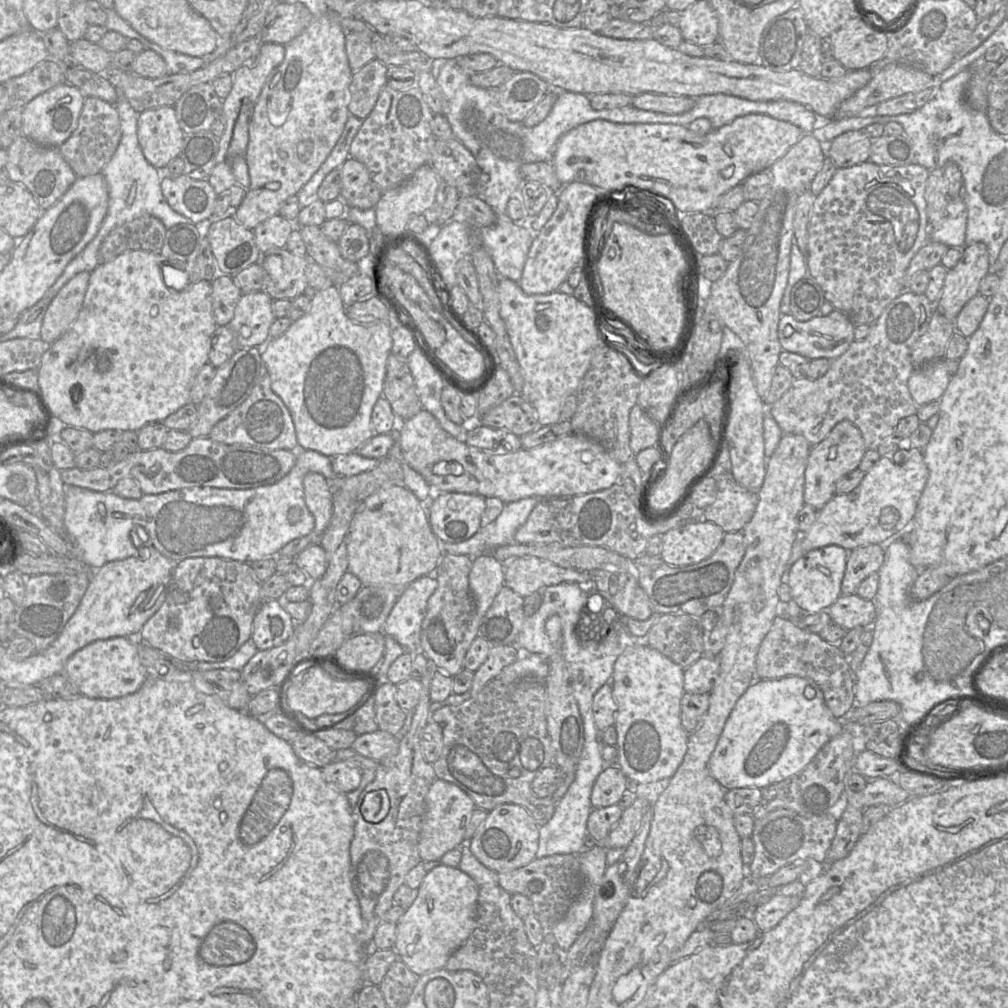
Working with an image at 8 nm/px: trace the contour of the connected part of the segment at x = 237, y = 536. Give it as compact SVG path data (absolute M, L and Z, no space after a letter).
M298 449L297 461L293 468L281 480L276 483L259 486L251 489L229 489L229 488L215 488L215 487L188 487L177 490L170 490L160 494L143 494L139 499L127 499L116 495L113 490L106 492L96 492L86 488L81 488L74 485L64 483L64 500L65 500L65 514L64 514L64 528L65 535L72 543L72 557L83 561L93 569L99 569L108 562L115 560L123 560L129 557L138 556L139 548L136 548L131 540L130 531L135 526L141 525L148 537L148 547L155 548L160 554L168 559L174 561L181 561L193 557L219 557L222 559L232 559L239 562L252 563L264 558L275 558L279 551L290 541L308 536L314 530L315 518L309 511L305 503L305 494L303 480L307 473L315 472L323 475L328 480L336 476L354 476L363 472L373 470L380 462L381 459L366 458L361 456L358 452L349 454L341 454L335 456L326 456L314 450Z

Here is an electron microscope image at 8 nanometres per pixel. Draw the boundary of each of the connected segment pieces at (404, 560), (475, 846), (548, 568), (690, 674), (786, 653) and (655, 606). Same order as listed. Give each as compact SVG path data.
M404 485L380 489L361 502L350 524L347 555L348 571L357 576L363 586L408 586L435 570L443 555L420 502Z
M510 803L500 804L488 811L486 819L469 840L469 849L487 868L498 874L509 872L536 858L539 827L525 807Z
M536 556L513 558L505 563L504 585L522 597L561 582L588 585L591 573L560 567Z
M703 655L684 670L684 691L691 694L709 694L718 674L718 658Z
M777 615L759 646L755 676L758 679L799 676L813 680L820 687L831 715L837 720L842 720L856 705L856 675L851 672L848 657L838 644L828 643L818 634L802 629L797 621L785 615Z
M741 532L724 533L716 551L700 563L684 567L671 566L660 556L643 554L633 560L639 585L648 596L652 610L660 614L689 614L700 618L706 611L720 607L734 581L735 571L745 554L745 538Z

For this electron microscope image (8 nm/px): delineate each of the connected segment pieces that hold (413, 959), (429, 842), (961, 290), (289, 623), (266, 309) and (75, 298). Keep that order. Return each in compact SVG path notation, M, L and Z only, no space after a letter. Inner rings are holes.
M444 864L434 867L424 876L414 902L395 924L396 940L390 949L395 949L397 958L417 976L444 968L451 954L465 943L476 926L478 891L476 882L457 867Z
M436 778L425 798L425 812L418 850L423 862L440 860L448 851L461 847L467 822L476 808L473 800L454 783Z
M983 242L964 246L959 262L948 270L935 310L955 321L964 305L979 294L981 280L989 273L989 254Z
M278 599L263 600L253 619L251 638L258 650L267 650L283 644L293 634L295 624Z
M264 291L242 294L228 326L234 333L239 349L258 346L269 338L269 329L275 320L271 305L273 299Z
M82 271L71 278L51 300L42 321L41 339L52 344L62 334L66 333L77 319L82 308L84 297L89 285L91 272Z

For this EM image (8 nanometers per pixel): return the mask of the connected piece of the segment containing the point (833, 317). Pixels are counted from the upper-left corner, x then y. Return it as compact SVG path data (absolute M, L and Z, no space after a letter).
M834 309L827 316L817 316L808 321L798 321L790 313L783 314L778 323L778 340L782 350L797 353L809 360L841 356L854 341L855 324L841 311Z

